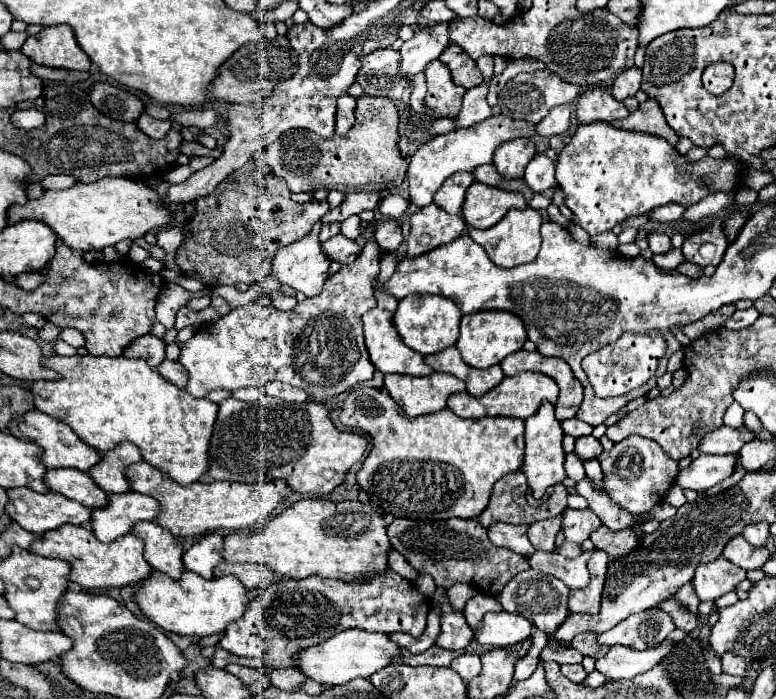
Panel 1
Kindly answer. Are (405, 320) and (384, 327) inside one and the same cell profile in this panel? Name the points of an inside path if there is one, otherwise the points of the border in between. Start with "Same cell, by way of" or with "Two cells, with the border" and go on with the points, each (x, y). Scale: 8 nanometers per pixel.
Two cells, with the border (399, 301), (394, 316), (395, 329), (397, 329), (399, 337), (402, 338), (408, 348), (424, 356)

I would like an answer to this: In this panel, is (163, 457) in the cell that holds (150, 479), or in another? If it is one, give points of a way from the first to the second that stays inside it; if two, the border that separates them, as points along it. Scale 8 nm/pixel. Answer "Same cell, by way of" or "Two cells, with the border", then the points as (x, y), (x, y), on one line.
Two cells, with the border (142, 461), (147, 462), (150, 466), (154, 466), (155, 469), (161, 470), (174, 480), (175, 483), (190, 485), (199, 481)

